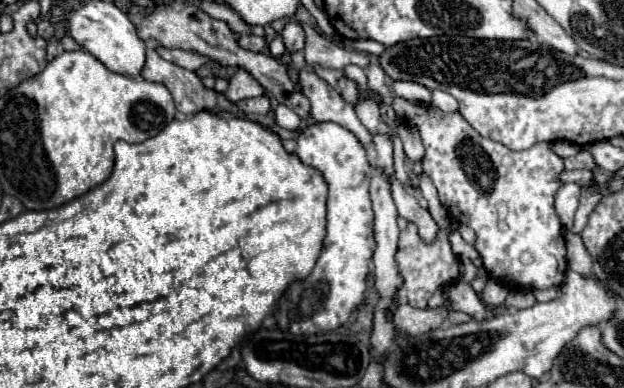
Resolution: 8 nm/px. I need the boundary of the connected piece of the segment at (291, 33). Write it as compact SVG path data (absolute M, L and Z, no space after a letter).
M289 21L285 25L285 29L281 31L281 37L283 37L283 43L285 43L289 53L301 51L303 45L305 45L305 33L303 33L303 29L301 29L301 25L297 21Z

